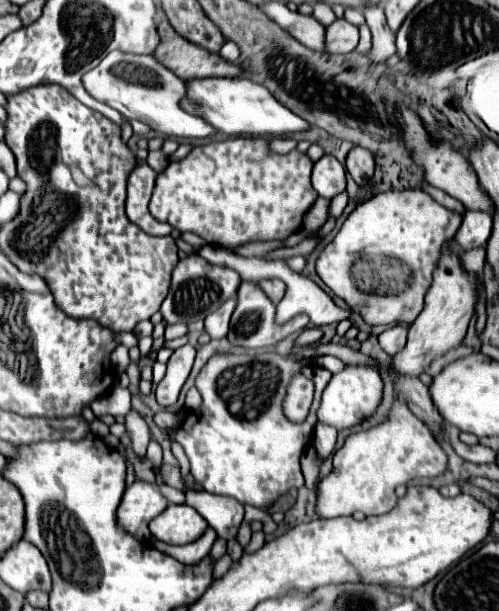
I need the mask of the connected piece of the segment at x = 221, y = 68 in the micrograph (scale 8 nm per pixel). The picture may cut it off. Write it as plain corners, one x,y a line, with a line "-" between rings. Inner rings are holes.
162,19
158,23
160,45
152,53
156,61
160,61
166,69
176,73
176,77
188,79
204,79
204,77
238,77
240,67
224,61
220,55
210,53
184,37
180,37
172,25

